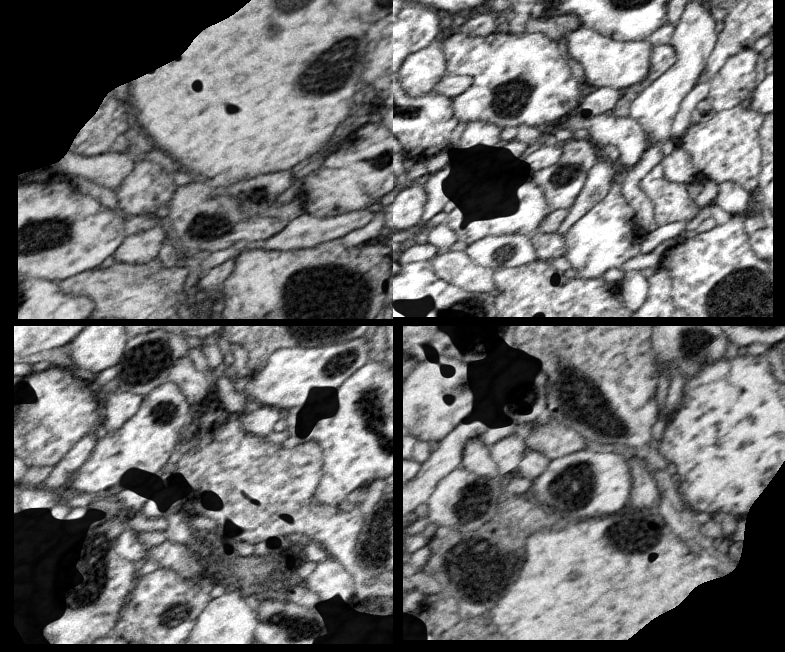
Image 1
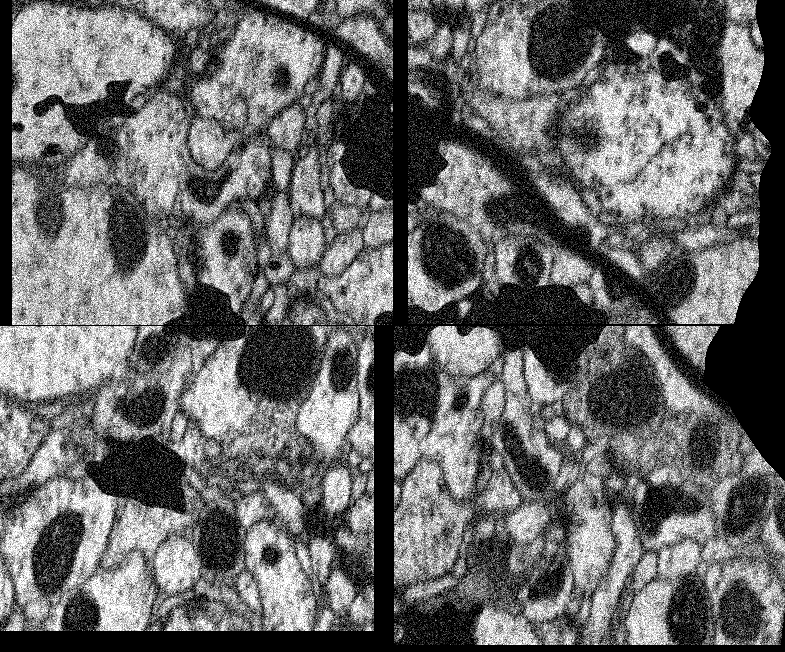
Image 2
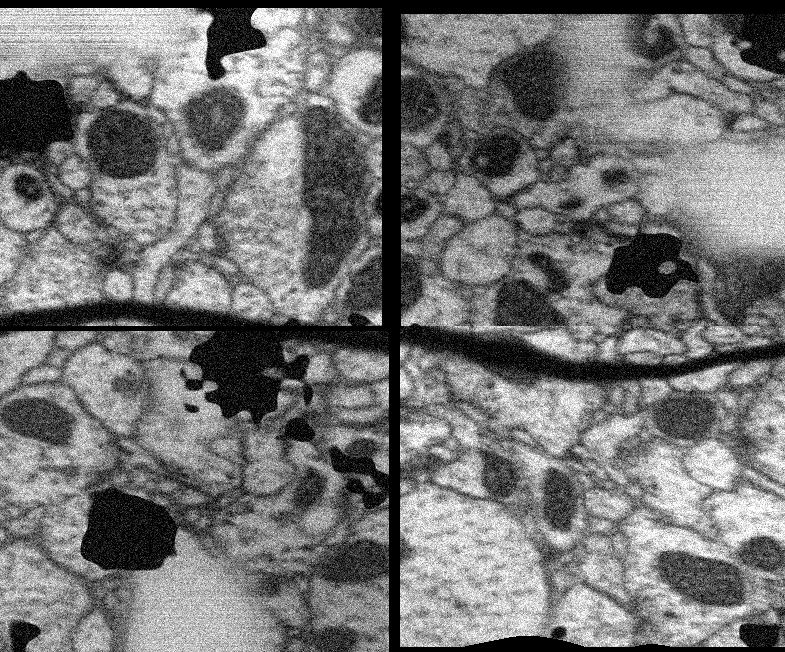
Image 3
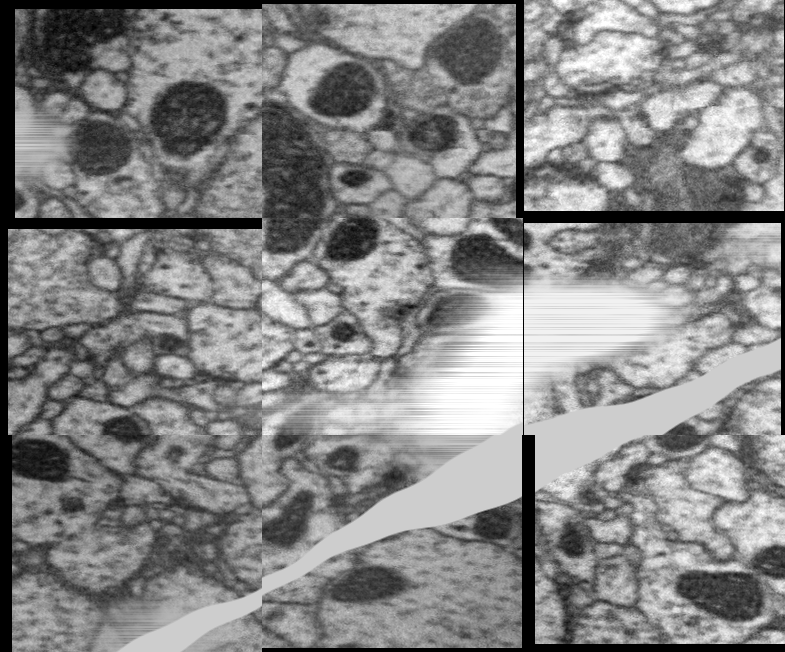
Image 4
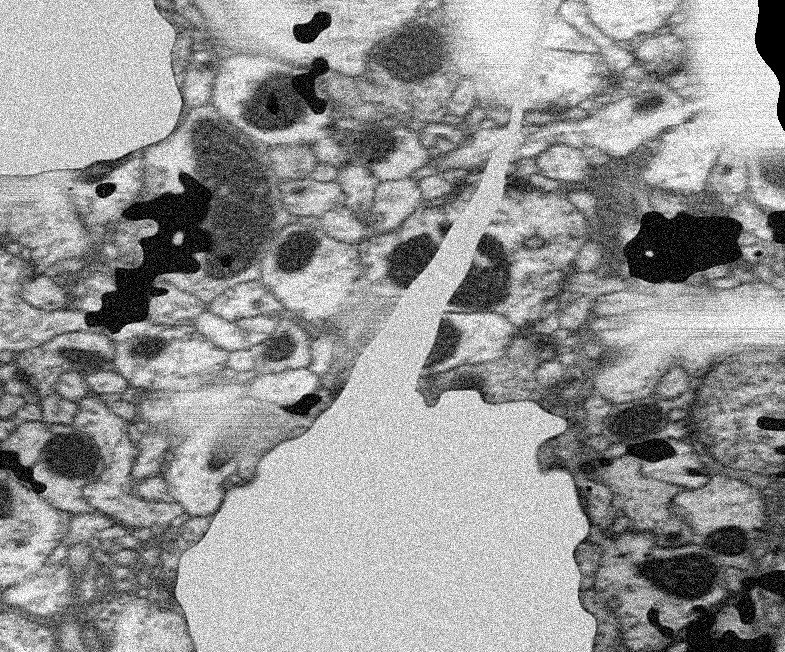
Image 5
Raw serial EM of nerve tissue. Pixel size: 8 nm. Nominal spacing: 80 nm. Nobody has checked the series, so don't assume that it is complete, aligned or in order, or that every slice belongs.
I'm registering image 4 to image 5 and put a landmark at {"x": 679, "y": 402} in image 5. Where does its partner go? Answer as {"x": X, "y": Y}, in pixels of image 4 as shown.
{"x": 708, "y": 429}

